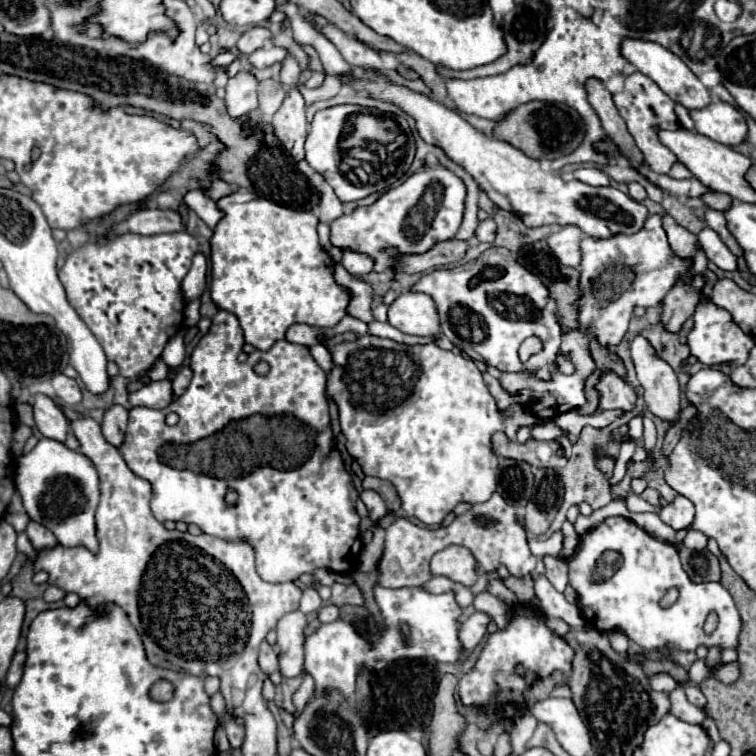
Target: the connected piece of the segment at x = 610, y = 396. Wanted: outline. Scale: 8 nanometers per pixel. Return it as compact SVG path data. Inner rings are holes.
M613 371L601 373L599 383L595 385L599 393L599 405L593 415L599 415L607 409L621 409L621 411L633 411L637 403L637 393L633 387L629 387L619 375Z

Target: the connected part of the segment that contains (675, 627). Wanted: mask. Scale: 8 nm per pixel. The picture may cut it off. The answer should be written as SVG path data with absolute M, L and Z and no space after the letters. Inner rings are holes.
M607 517L599 527L587 531L581 537L579 551L567 565L569 585L577 591L577 603L587 623L599 631L623 631L645 651L667 647L695 651L699 645L737 647L741 619L729 591L719 583L693 583L681 567L675 545L657 541L625 517ZM611 553L619 555L617 563L613 563ZM671 587L679 589L679 599L675 605L663 609L659 607L659 599ZM711 611L717 613L719 625L715 633L707 635L703 625Z

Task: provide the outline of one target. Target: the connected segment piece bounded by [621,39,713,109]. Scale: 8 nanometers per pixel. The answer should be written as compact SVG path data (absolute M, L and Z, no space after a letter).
M625 39L621 45L621 53L627 57L629 63L635 65L637 71L645 73L649 79L653 79L661 91L665 91L675 103L687 107L687 109L703 109L707 105L713 103L711 93L707 91L707 87L695 77L695 73L677 57L673 55L669 49L651 43L651 41L637 41L637 39Z

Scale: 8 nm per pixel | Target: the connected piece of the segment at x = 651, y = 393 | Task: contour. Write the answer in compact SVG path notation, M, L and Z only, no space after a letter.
M643 337L633 339L631 357L637 377L645 387L645 403L649 411L669 425L675 425L681 415L681 391L677 375L663 359L655 355L653 347Z

